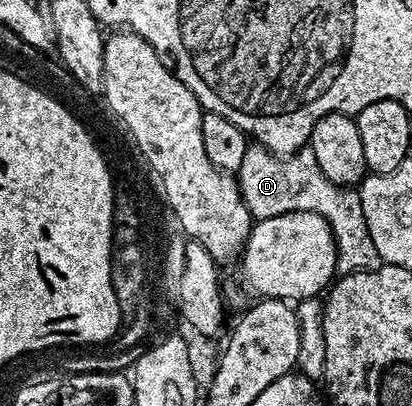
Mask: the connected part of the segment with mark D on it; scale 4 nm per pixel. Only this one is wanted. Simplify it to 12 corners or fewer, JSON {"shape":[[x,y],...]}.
{"shape":[[250,143],[235,179],[254,221],[314,212],[338,273],[381,267],[360,191],[331,182],[308,146]]}

